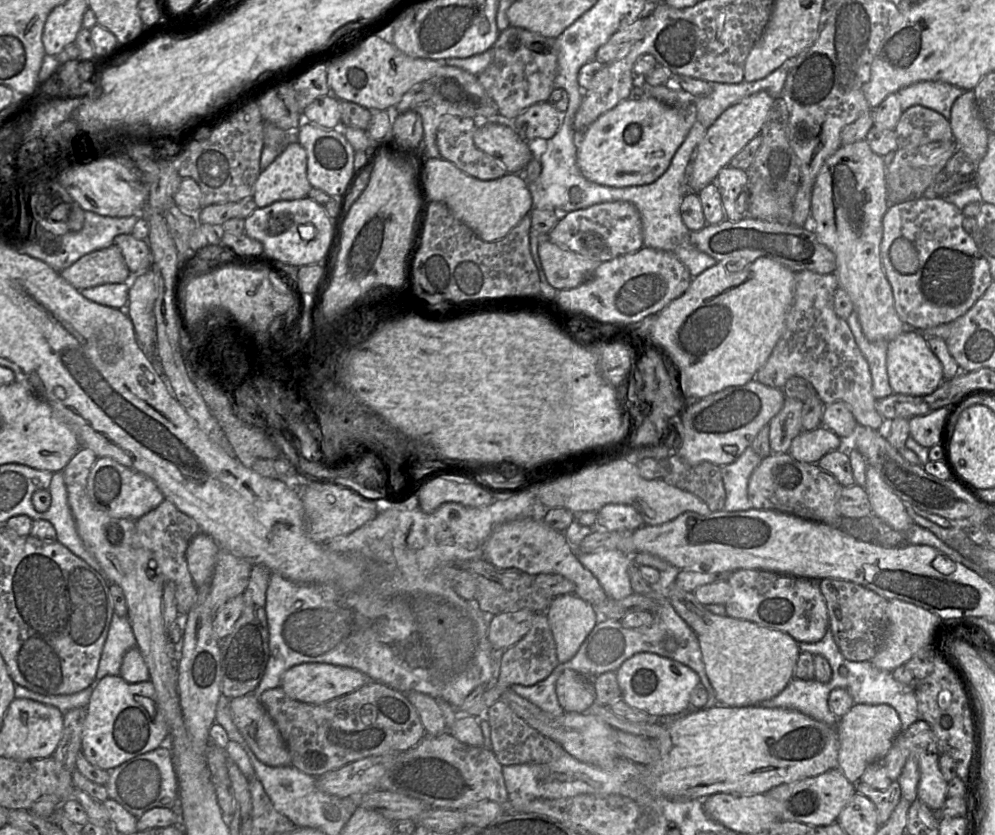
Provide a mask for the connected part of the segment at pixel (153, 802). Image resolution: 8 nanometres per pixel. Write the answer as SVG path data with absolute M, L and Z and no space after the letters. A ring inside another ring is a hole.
M168 742L124 762L109 771L109 774L105 785L108 798L119 803L136 818L152 808L172 809L178 803L178 782Z

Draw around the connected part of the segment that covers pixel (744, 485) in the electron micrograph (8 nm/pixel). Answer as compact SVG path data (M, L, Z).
M750 446L734 462L720 467L725 489L723 510L735 512L753 508L748 498L748 482L761 459Z

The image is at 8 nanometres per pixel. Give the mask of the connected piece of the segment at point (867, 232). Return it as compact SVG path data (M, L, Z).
M866 139L841 145L825 160L815 179L811 194L810 227L816 233L819 241L835 255L834 275L838 280L839 287L849 294L853 302L853 310L857 313L862 331L869 341L891 341L905 332L921 333L926 340L930 337L946 340L951 331L951 323L917 329L903 322L895 310L892 288L885 276L880 257L880 244L883 235L882 219L890 206L885 175L886 167L883 157L871 150Z

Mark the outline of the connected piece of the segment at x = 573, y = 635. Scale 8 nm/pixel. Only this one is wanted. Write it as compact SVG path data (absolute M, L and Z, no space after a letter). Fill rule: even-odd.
M575 594L554 598L545 612L556 645L557 660L571 660L601 617L599 611Z

